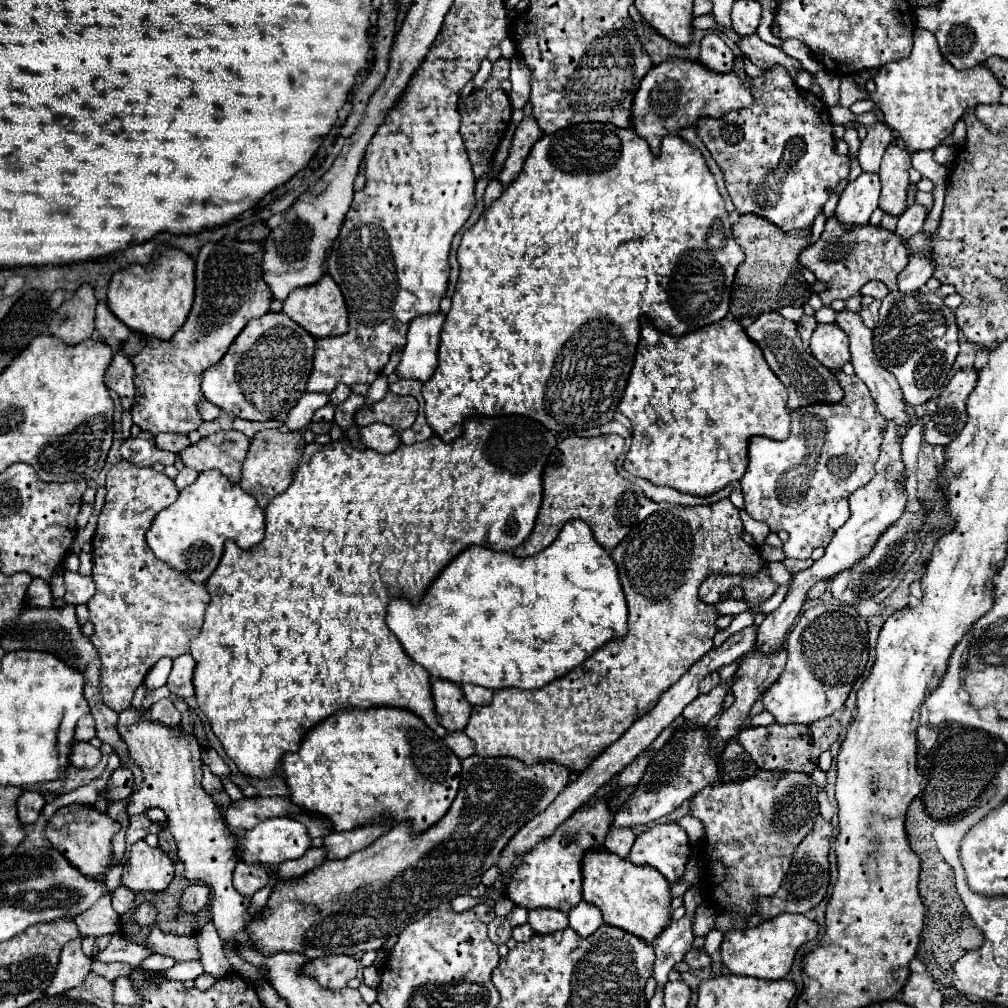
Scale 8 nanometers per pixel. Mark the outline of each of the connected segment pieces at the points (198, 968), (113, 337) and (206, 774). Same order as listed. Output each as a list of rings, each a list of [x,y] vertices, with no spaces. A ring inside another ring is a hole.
[[[186,961],[186,963],[176,963],[172,969],[168,969],[166,973],[156,973],[156,975],[166,975],[170,979],[178,979],[178,981],[188,981],[188,979],[196,979],[198,975],[204,973],[204,967],[200,961]]]
[[[106,299],[98,301],[96,307],[96,329],[102,341],[114,341],[114,343],[124,343],[126,337],[130,335],[130,329],[112,315],[112,311],[108,309]]]
[[[207,765],[203,767],[203,779],[201,785],[208,795],[214,795],[214,793],[222,791],[222,781],[210,771]]]

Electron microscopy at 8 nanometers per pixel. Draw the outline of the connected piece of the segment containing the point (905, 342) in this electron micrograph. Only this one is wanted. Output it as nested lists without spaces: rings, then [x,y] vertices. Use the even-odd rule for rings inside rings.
[[[932,291],[888,293],[882,301],[878,323],[872,333],[874,353],[880,365],[898,379],[906,403],[918,407],[946,385],[948,373],[958,355],[958,329],[954,313],[942,303],[942,297]]]

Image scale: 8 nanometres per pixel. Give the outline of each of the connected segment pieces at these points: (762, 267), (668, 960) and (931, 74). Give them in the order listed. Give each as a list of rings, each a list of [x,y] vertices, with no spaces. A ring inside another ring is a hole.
[[[748,213],[748,215],[742,215],[736,225],[732,225],[732,233],[738,245],[746,253],[746,259],[740,263],[732,285],[730,313],[736,319],[758,317],[766,311],[776,311],[786,305],[800,307],[810,299],[812,289],[802,277],[800,263],[798,263],[800,249],[804,249],[810,243],[810,237],[812,237],[810,229],[786,233],[778,229],[774,223],[770,223],[768,219]]]
[[[688,889],[684,893],[684,899],[688,899],[688,913],[684,915],[684,919],[666,925],[664,931],[654,941],[656,963],[654,963],[652,977],[656,979],[656,985],[668,983],[670,969],[674,969],[674,965],[684,959],[684,955],[690,951],[692,941],[694,941],[690,919],[696,911],[696,905],[702,901],[702,897],[700,897],[698,889]]]
[[[914,31],[914,47],[910,57],[882,65],[876,73],[876,91],[868,95],[860,91],[852,79],[840,81],[840,105],[850,107],[858,99],[870,97],[876,101],[886,117],[886,123],[896,129],[910,153],[920,149],[934,149],[946,137],[950,137],[954,123],[978,103],[996,105],[1000,101],[1002,87],[996,75],[986,65],[976,65],[966,71],[952,69],[938,49],[938,41],[930,31]]]

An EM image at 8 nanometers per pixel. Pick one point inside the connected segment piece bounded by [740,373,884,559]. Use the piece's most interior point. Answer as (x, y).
(800, 485)

